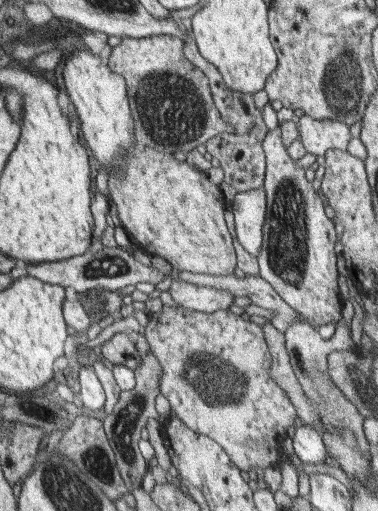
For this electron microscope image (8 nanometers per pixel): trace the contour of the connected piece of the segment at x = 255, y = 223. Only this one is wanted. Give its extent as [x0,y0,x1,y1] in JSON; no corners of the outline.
[231,186,266,257]

